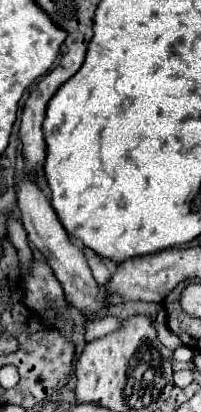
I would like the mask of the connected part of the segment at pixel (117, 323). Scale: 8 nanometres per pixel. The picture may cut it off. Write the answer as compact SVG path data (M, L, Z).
M104 317L86 326L85 339L87 342L117 331L122 326L122 319L116 317Z

